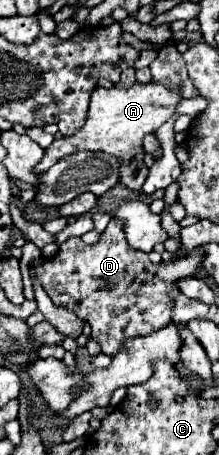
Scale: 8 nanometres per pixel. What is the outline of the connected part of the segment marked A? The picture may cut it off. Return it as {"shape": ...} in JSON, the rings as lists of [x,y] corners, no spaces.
{"shape":[[[153,80],[147,84],[135,82],[129,88],[111,88],[111,90],[97,88],[97,90],[93,90],[93,96],[91,96],[85,126],[69,138],[53,140],[53,144],[45,150],[45,156],[37,164],[35,170],[37,170],[37,174],[43,174],[59,158],[73,154],[73,152],[79,152],[79,150],[103,150],[103,152],[115,154],[123,160],[119,182],[123,186],[127,186],[129,190],[141,190],[141,186],[149,174],[149,168],[143,162],[143,156],[145,156],[143,138],[149,132],[155,132],[169,118],[173,118],[181,100],[183,100],[181,86],[171,88],[171,86],[165,86],[161,82],[153,82]]]}

